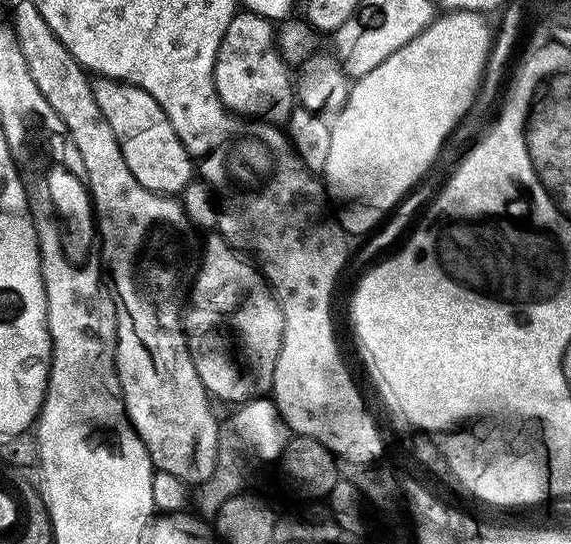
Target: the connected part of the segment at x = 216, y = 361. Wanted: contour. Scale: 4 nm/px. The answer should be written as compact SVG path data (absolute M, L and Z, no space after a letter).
M213 232L205 242L205 251L202 254L200 251L197 277L193 280L183 310L183 329L185 341L189 343L189 355L199 372L199 380L203 380L206 391L214 399L222 398L225 402L240 404L272 391L273 373L285 331L281 303L273 295L273 288L265 281L260 269L230 246L220 233Z

